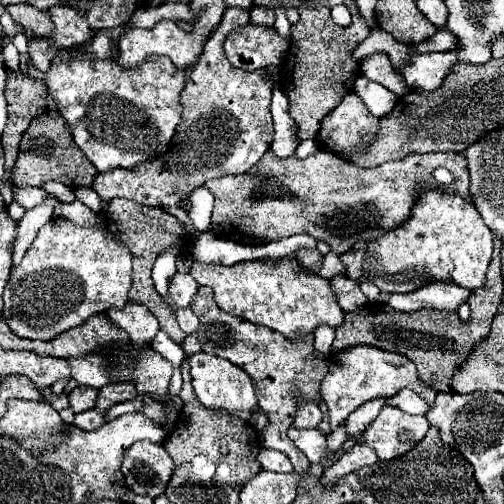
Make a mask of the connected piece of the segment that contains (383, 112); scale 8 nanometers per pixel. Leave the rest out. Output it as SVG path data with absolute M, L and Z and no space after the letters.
M359 76L355 80L355 88L353 90L363 98L365 106L369 108L369 112L373 112L379 118L387 116L397 104L397 96L391 90L387 90L385 86L377 84L377 82L367 80L365 76Z

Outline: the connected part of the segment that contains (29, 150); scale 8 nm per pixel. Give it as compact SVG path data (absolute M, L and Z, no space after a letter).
M51 110L43 116L33 118L31 126L23 134L19 154L13 166L11 182L15 186L41 186L47 180L59 180L69 188L81 188L81 186L91 186L91 180L95 174L97 174L95 166L73 142L61 114Z

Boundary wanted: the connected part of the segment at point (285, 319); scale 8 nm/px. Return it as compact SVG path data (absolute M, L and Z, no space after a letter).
M281 258L277 262L251 260L233 266L197 260L191 268L191 276L201 286L213 288L213 298L223 312L277 330L287 338L295 338L295 334L309 334L319 324L337 328L343 322L343 310L337 304L337 296L331 290L329 280L305 270L297 258Z

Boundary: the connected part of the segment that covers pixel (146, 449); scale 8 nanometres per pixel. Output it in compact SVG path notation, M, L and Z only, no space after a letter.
M145 440L133 444L125 452L121 472L125 474L125 482L129 488L133 488L133 492L157 498L165 494L173 468L175 464L165 448Z

